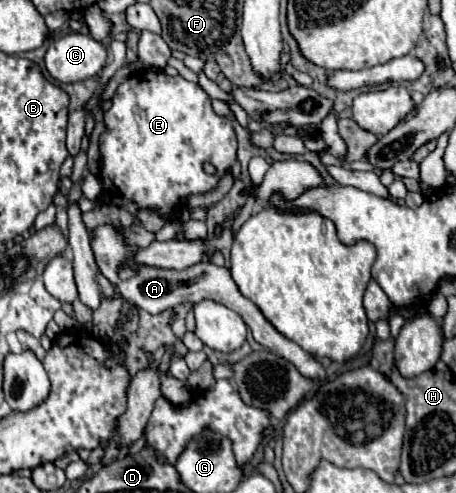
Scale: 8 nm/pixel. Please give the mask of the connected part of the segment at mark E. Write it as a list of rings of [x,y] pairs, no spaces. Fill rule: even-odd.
[[[136,71],[114,93],[112,107],[104,113],[106,131],[100,135],[100,181],[102,201],[118,205],[136,213],[140,209],[154,209],[166,217],[174,217],[180,203],[190,193],[206,193],[216,187],[218,179],[228,171],[236,159],[236,135],[228,117],[218,117],[212,111],[210,97],[196,83],[184,77],[170,77],[164,71]],[[212,163],[216,175],[206,175],[202,165]]]

